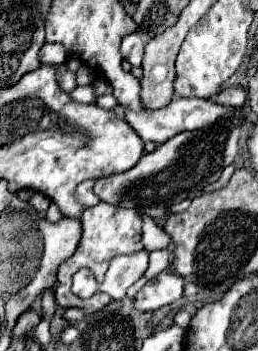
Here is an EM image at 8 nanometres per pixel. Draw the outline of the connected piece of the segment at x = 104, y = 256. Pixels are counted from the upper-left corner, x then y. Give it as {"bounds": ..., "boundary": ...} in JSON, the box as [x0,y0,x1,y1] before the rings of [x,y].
{"bounds":[56,202,142,314],"boundary":[[[98,202],[96,206],[88,208],[82,212],[82,226],[84,226],[84,232],[82,232],[82,240],[74,252],[74,256],[70,256],[68,260],[64,260],[58,268],[58,286],[56,286],[56,302],[62,306],[62,308],[80,308],[84,310],[86,314],[90,312],[96,312],[100,308],[104,308],[108,302],[110,302],[110,296],[104,294],[104,292],[96,292],[94,296],[90,296],[88,300],[82,300],[78,298],[76,294],[72,294],[70,286],[72,286],[72,276],[80,270],[80,268],[88,268],[96,282],[102,282],[104,280],[104,274],[110,266],[110,260],[118,254],[128,254],[128,252],[138,252],[142,250],[142,244],[140,244],[140,238],[142,238],[142,216],[138,214],[138,210],[134,208],[116,208],[116,206],[110,206],[106,202]]]}

